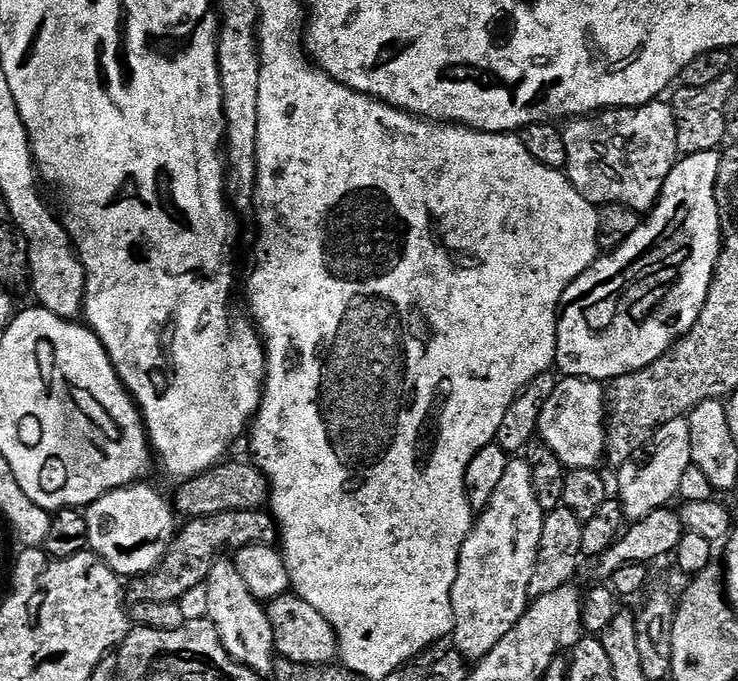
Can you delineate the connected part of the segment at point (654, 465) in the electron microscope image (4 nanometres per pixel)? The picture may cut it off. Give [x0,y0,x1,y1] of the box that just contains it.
[616,418,693,522]

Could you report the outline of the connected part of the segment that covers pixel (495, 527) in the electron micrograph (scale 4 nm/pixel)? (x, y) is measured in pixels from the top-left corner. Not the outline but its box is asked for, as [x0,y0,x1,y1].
[450,459,545,662]

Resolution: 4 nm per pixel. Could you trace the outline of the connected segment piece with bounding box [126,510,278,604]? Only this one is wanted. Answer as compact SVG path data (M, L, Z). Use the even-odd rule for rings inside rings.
M271 511L223 512L217 516L192 518L188 524L177 531L168 555L160 563L160 567L151 574L145 574L131 581L126 596L132 604L138 602L180 602L187 592L198 589L208 579L211 568L221 559L224 547L229 544L232 550L248 548L251 544L275 545L278 540L276 520Z

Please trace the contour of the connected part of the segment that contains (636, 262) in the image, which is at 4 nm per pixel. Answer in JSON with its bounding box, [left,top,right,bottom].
[556,152,722,382]

